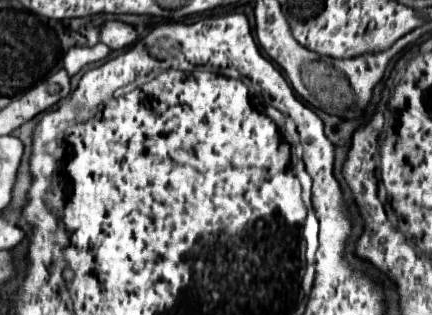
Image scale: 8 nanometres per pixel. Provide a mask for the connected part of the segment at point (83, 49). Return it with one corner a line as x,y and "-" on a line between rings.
96,44
96,46
76,46
76,48
70,48
64,56
64,68
70,76
74,76
76,72
80,72
84,66
88,64
94,64
94,62
100,62
104,60
112,50
106,48
106,44

